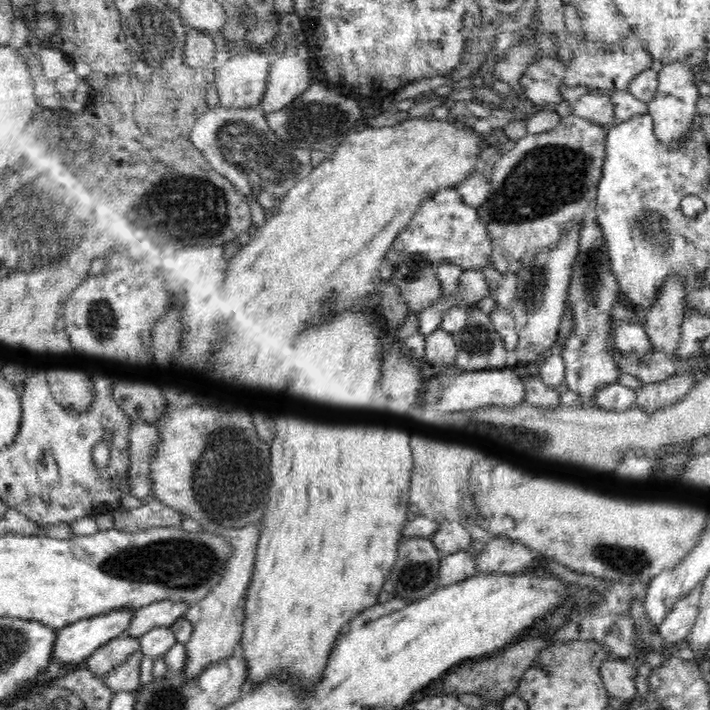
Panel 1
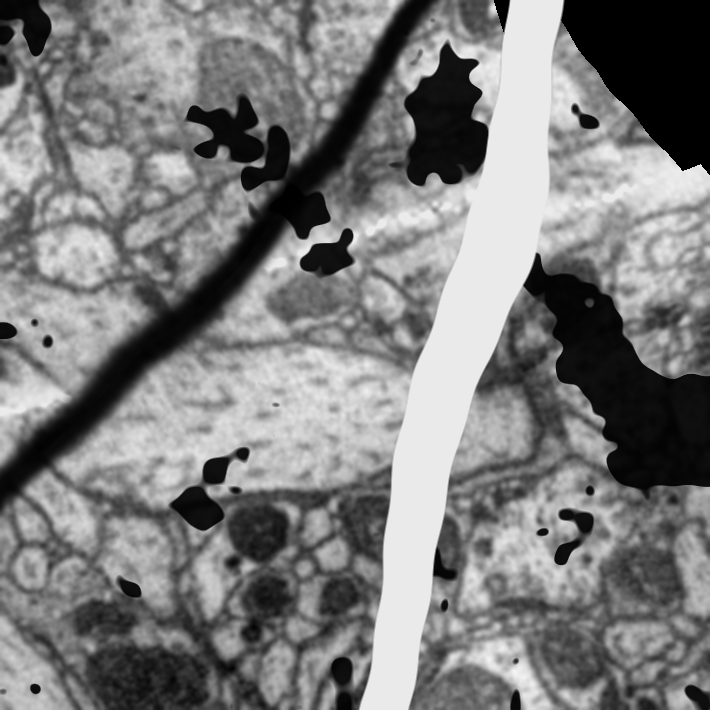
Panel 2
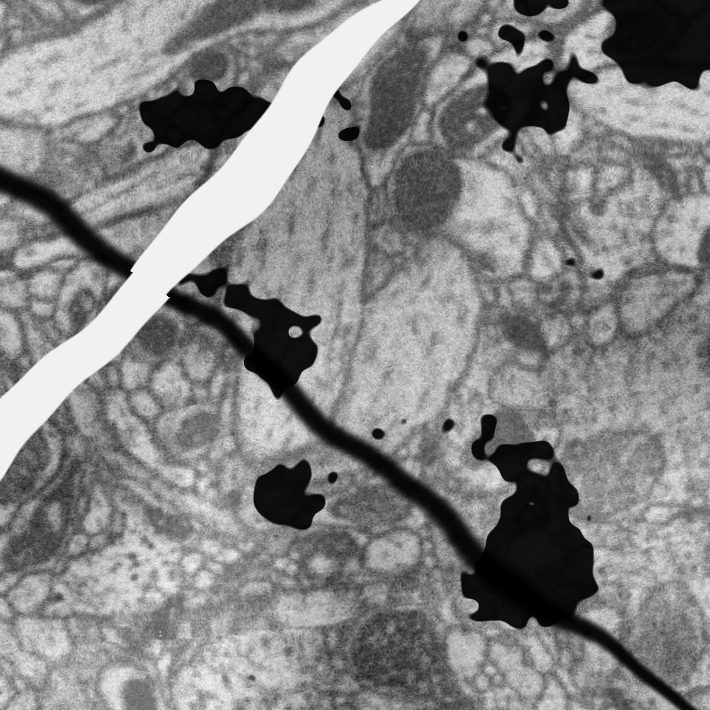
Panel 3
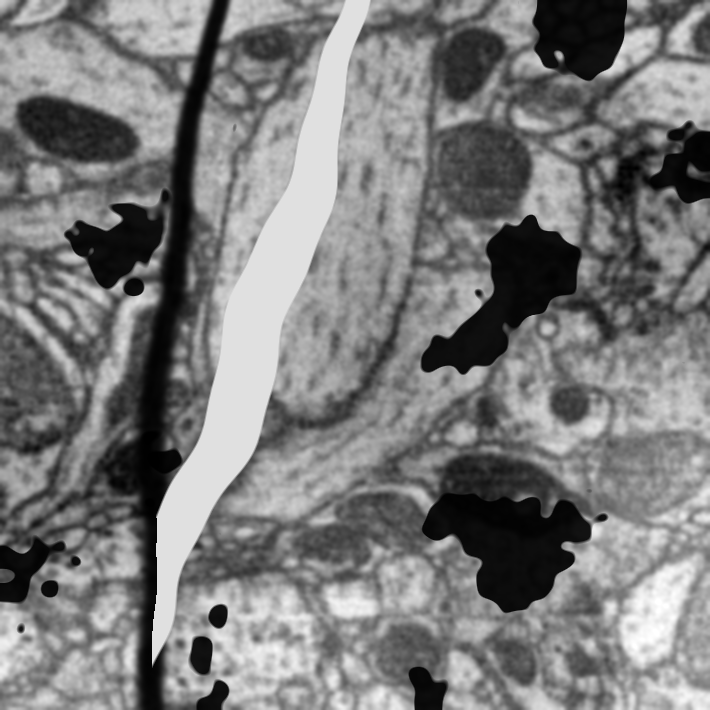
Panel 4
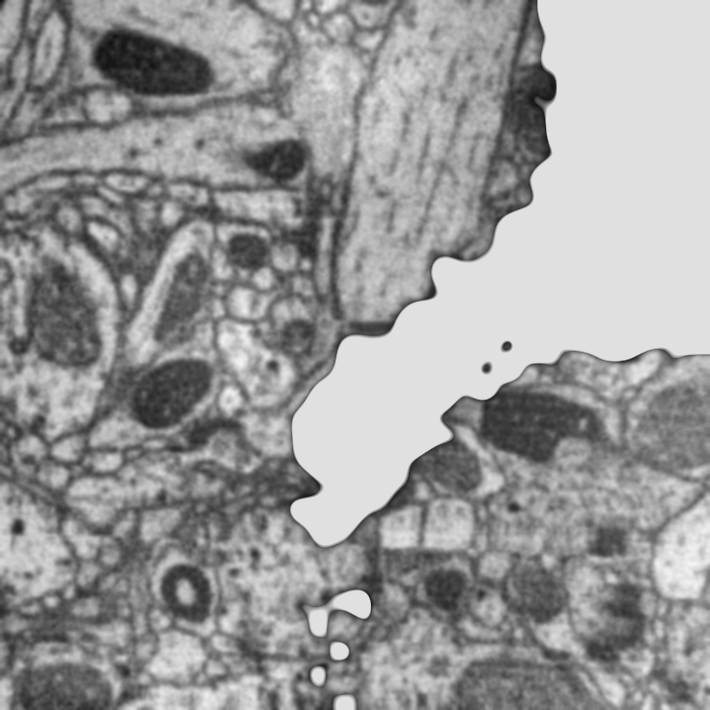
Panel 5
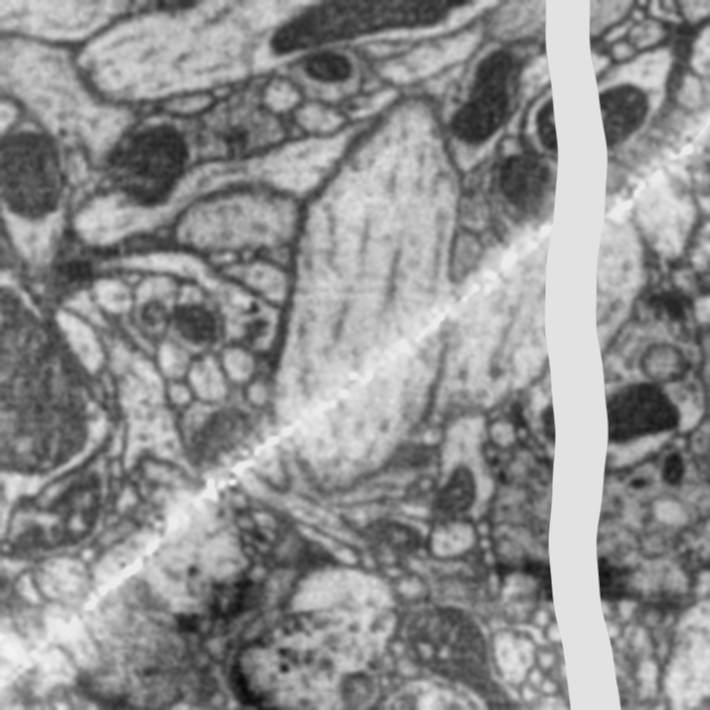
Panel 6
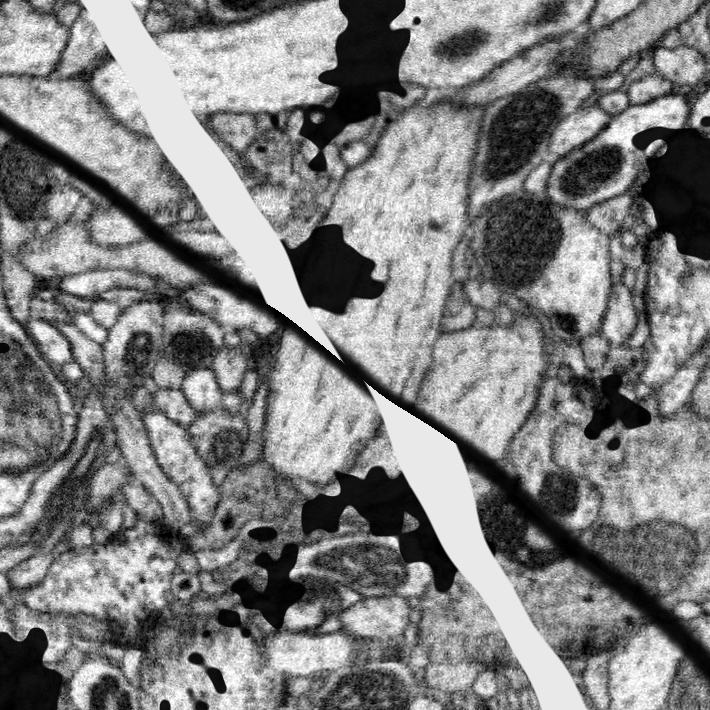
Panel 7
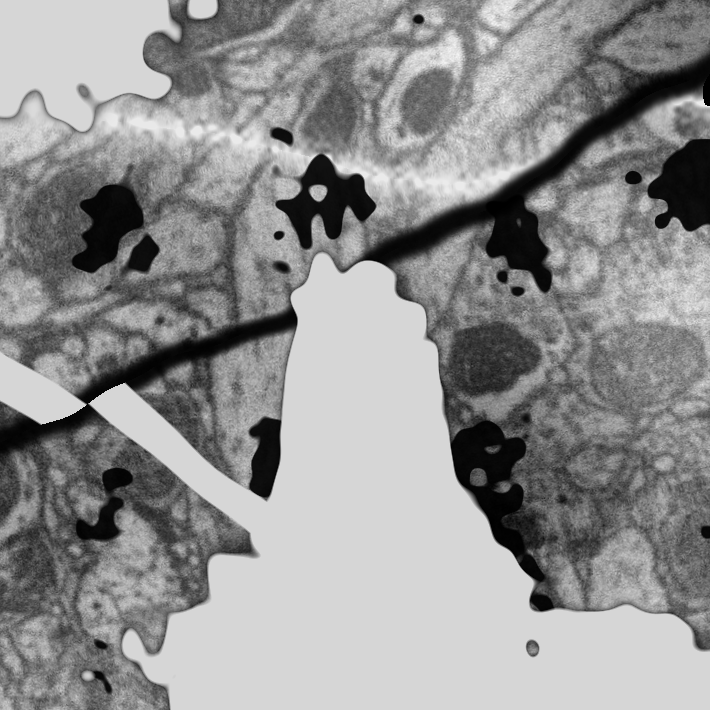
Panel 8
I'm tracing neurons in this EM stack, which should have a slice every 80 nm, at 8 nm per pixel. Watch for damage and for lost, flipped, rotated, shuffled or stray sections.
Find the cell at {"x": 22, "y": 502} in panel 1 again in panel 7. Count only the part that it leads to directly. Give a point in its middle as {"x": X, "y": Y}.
{"x": 685, "y": 309}

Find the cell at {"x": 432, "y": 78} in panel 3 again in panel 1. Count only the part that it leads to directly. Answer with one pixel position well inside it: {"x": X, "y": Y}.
{"x": 163, "y": 613}

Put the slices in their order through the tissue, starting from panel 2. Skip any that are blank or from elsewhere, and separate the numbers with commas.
2, 8, 6, 3, 7, 4, 5, 1

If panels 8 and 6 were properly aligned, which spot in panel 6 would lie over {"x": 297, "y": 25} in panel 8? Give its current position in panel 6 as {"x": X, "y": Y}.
{"x": 461, "y": 25}

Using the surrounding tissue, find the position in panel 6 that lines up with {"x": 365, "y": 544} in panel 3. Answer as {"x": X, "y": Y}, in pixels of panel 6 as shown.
{"x": 431, "y": 540}

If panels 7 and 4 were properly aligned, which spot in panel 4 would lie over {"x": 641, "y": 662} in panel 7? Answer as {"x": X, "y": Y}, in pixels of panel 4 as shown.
{"x": 639, "y": 621}

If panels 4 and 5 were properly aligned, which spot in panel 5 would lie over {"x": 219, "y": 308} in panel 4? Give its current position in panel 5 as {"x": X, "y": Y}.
{"x": 341, "y": 251}

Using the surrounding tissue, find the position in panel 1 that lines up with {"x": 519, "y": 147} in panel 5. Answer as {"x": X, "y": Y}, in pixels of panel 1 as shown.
{"x": 252, "y": 430}

